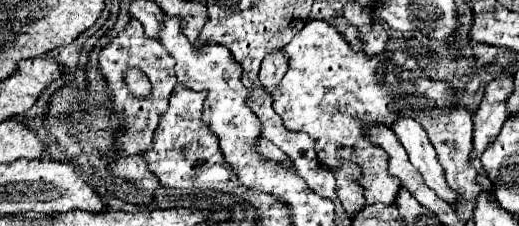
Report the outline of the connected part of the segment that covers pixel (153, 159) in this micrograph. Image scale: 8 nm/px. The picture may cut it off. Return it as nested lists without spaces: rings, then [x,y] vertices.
[[[178,83],[173,89],[169,110],[161,116],[159,138],[153,148],[145,152],[147,168],[169,188],[209,188],[223,190],[229,180],[235,178],[233,168],[225,162],[219,138],[203,122],[205,92],[196,92]]]

